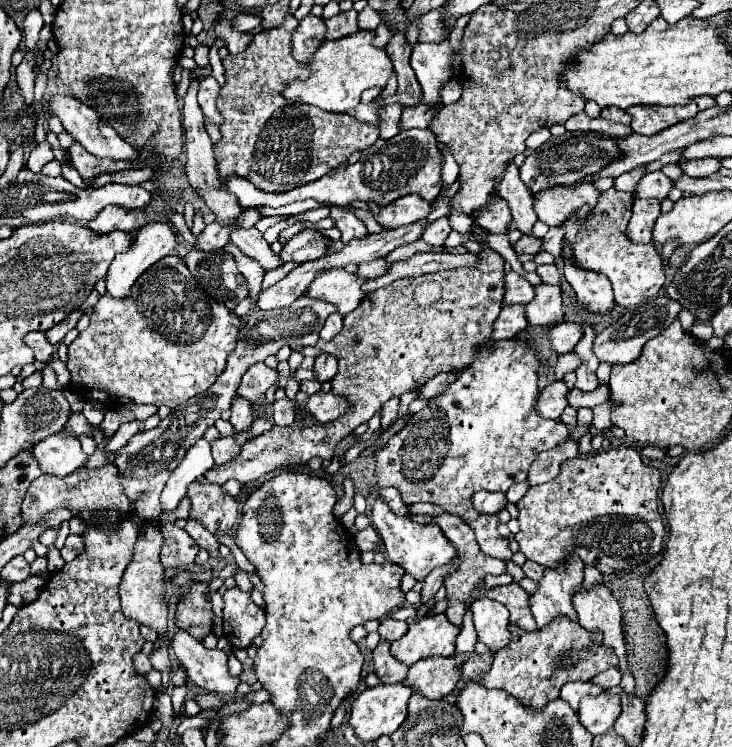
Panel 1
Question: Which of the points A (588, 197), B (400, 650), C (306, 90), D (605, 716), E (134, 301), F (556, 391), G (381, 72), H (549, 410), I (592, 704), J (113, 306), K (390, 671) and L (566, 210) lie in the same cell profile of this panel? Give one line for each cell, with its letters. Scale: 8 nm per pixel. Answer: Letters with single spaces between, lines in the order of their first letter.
A L
B
C G
D I
E J
F H
K

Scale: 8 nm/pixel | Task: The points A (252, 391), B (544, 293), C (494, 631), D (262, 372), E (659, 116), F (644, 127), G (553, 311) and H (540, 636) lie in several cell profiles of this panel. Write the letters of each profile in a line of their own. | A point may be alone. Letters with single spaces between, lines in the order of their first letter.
A D
B G
C
E F
H

